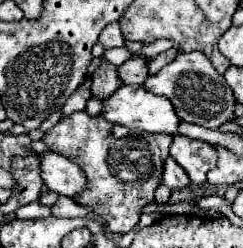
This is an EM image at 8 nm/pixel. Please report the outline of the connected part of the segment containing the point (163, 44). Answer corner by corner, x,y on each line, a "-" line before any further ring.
160,39
146,45
138,53
133,54
133,56
136,55
136,56
143,57
150,60
154,58
155,56
157,56
158,54
171,48
178,49
178,47
173,43
173,41
168,39

